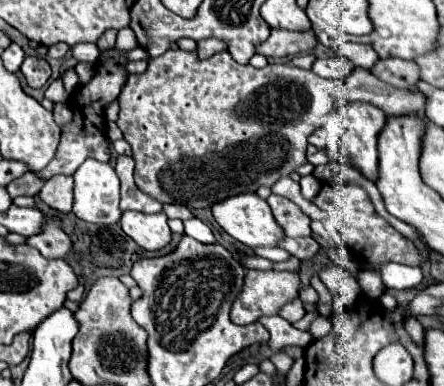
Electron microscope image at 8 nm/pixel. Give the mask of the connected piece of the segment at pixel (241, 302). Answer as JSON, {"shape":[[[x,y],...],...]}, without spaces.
{"shape":[[[301,261],[298,270],[270,270],[270,272],[262,272],[262,270],[248,270],[246,278],[244,278],[244,290],[240,292],[240,296],[236,298],[236,302],[232,304],[232,312],[230,318],[232,322],[238,324],[252,324],[256,322],[260,316],[274,316],[280,312],[280,308],[284,304],[290,304],[294,300],[298,300],[300,294],[300,274],[301,269],[307,266],[307,261]]]}

